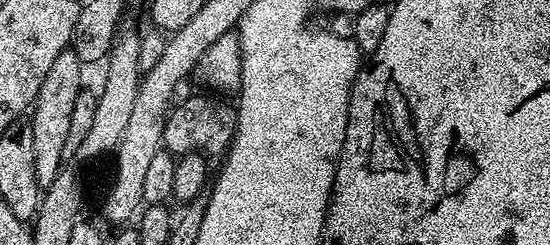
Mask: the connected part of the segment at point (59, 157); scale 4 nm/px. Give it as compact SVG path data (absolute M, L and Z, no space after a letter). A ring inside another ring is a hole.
M69 47L66 48L54 59L32 106L33 117L29 122L33 129L34 167L37 169L40 188L46 189L53 183L53 179L63 164L65 138L69 133L69 119L72 116L73 103L83 85L81 70L83 70L83 65L76 57L75 51Z

